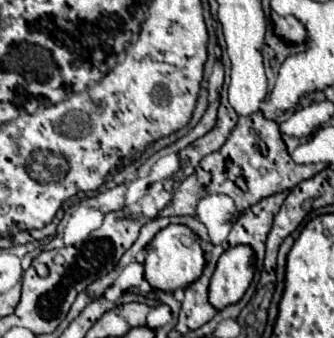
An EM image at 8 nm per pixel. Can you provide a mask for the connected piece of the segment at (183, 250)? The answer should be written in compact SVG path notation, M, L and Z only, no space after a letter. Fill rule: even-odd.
M168 225L166 229L158 231L146 249L148 255L144 261L144 275L154 289L174 291L178 287L188 287L202 275L202 269L206 265L204 251L198 243L198 235L184 225Z

